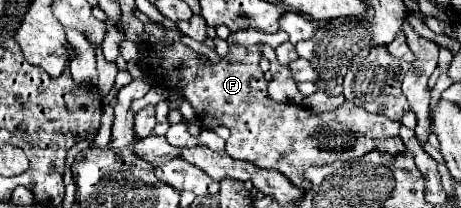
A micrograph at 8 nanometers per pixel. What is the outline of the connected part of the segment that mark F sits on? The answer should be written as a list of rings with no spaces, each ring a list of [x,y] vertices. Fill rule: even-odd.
[[[163,39],[145,45],[145,75],[151,85],[183,95],[205,129],[217,125],[229,127],[231,137],[225,151],[231,157],[251,161],[257,167],[275,169],[299,189],[311,187],[311,183],[303,179],[303,173],[313,165],[323,167],[337,159],[359,159],[373,149],[389,155],[405,153],[405,145],[399,137],[401,121],[369,113],[351,101],[327,113],[313,113],[303,105],[273,101],[267,93],[263,71],[259,69],[261,51],[257,45],[229,45],[229,53],[217,63],[203,63],[179,41],[167,43]]]

